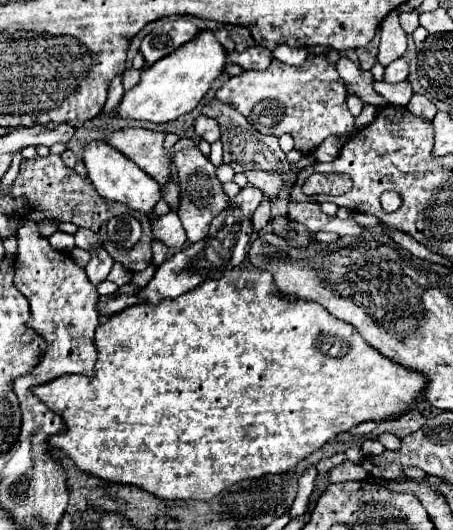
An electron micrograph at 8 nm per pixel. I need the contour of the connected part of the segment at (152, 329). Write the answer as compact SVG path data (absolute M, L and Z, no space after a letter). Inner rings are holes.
M256 268L230 270L220 280L202 282L200 286L196 286L196 290L190 290L180 298L168 298L168 302L160 302L160 306L128 306L126 310L110 316L96 328L94 344L98 356L92 378L70 374L34 388L34 394L44 400L48 408L56 410L64 418L64 424L68 428L66 432L52 436L50 446L64 450L82 472L94 474L110 482L138 486L164 500L212 500L226 486L236 484L240 480L260 478L266 474L284 474L294 468L300 460L320 450L326 442L334 440L340 432L346 432L352 426L358 426L360 422L382 422L400 418L418 404L428 384L428 378L424 378L420 372L408 370L406 366L384 358L376 348L364 342L364 338L352 324L334 318L332 314L322 310L320 304L280 294L276 290L272 274Z

